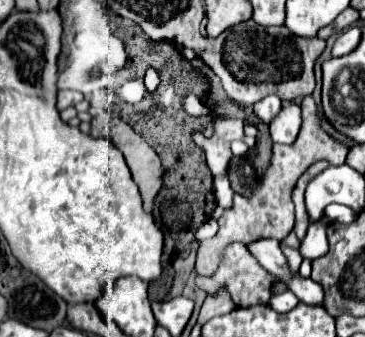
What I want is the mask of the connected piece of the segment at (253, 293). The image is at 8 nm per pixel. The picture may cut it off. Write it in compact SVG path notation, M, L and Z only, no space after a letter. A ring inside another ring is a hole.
M230 243L220 259L218 269L214 271L214 275L210 277L196 277L196 285L206 291L206 295L216 295L220 289L226 289L230 293L230 299L234 301L236 307L252 307L252 305L264 305L268 301L268 297L272 295L272 283L276 281L276 277L272 277L266 269L262 269L258 265L258 261L254 261L254 257L250 257L250 253L244 251L242 243Z

